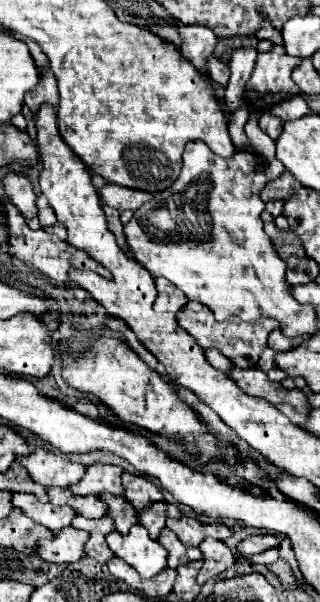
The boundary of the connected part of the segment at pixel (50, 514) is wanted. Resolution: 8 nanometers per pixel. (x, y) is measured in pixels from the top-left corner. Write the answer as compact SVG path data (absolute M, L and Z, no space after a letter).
M27 494L27 516L45 524L53 532L59 532L61 528L71 526L71 520L77 516L77 512L73 512L73 508L69 508L69 506L39 504L39 500L35 496Z

